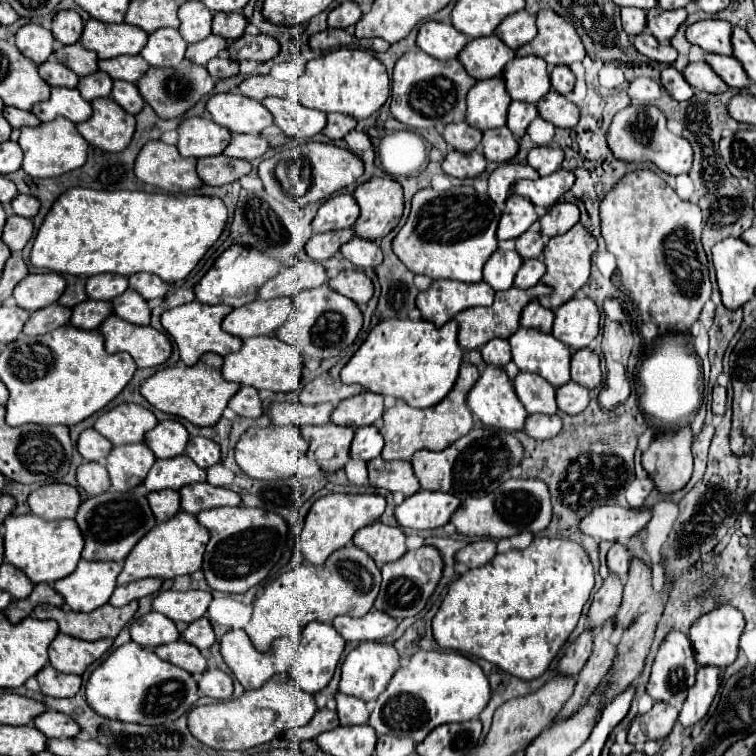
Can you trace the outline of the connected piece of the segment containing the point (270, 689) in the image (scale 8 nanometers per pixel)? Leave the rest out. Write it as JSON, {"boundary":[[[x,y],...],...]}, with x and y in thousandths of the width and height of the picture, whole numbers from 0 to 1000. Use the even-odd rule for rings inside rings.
{"boundary":[[[382,886],[374,892],[364,892],[356,902],[351,902],[340,913],[327,913],[321,921],[311,926],[298,926],[276,934],[261,934],[250,942],[250,966],[253,971],[284,992],[329,992],[335,987],[358,981],[372,974],[377,966],[388,966],[403,960],[419,934],[414,918],[393,910],[390,897],[385,897]]]}

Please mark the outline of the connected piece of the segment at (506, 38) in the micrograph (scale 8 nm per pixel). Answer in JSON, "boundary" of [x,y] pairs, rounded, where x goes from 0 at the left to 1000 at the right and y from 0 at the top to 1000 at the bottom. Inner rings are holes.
{"boundary":[[[697,13],[681,16],[679,21],[671,21],[657,42],[655,42],[676,66],[689,63],[692,58],[702,56],[710,48],[710,34],[708,34],[708,21],[702,21]]]}

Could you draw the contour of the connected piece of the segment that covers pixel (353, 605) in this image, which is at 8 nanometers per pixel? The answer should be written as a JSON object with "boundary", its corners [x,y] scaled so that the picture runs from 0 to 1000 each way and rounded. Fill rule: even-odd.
{"boundary":[[[472,722],[451,725],[440,730],[440,735],[435,735],[425,751],[398,746],[361,767],[348,786],[337,791],[335,815],[324,828],[324,836],[343,862],[356,860],[356,852],[372,841],[396,847],[409,823],[438,823],[446,815],[483,815],[493,804],[501,786],[501,772],[504,757],[485,730],[475,728]]]}

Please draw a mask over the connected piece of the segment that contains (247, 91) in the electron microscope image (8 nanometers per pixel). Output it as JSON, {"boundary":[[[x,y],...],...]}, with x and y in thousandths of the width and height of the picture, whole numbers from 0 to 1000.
{"boundary":[[[329,101],[316,114],[319,124],[335,132],[348,132],[353,127],[377,127],[377,111],[361,106],[358,101]]]}

